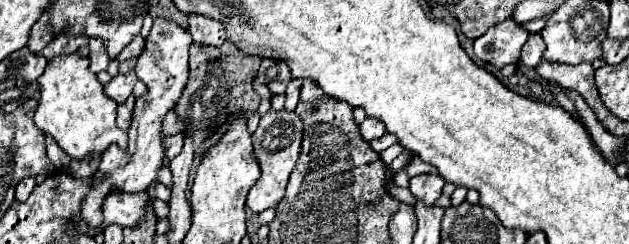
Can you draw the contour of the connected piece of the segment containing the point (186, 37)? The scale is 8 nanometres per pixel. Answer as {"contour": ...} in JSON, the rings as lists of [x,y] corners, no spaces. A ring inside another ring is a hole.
{"contour":[[[154,19],[154,27],[150,31],[150,37],[146,39],[146,47],[136,63],[136,75],[140,81],[146,83],[148,91],[144,97],[136,99],[132,125],[128,127],[128,149],[106,149],[102,153],[100,169],[92,175],[94,177],[94,189],[88,193],[88,197],[82,203],[82,219],[90,227],[98,227],[102,223],[102,201],[104,197],[116,187],[124,193],[138,193],[146,191],[150,183],[156,181],[158,169],[162,167],[166,159],[166,151],[162,147],[162,121],[166,113],[178,103],[190,75],[188,67],[188,49],[192,45],[190,33],[182,27],[178,27],[174,21],[166,19]]]}

